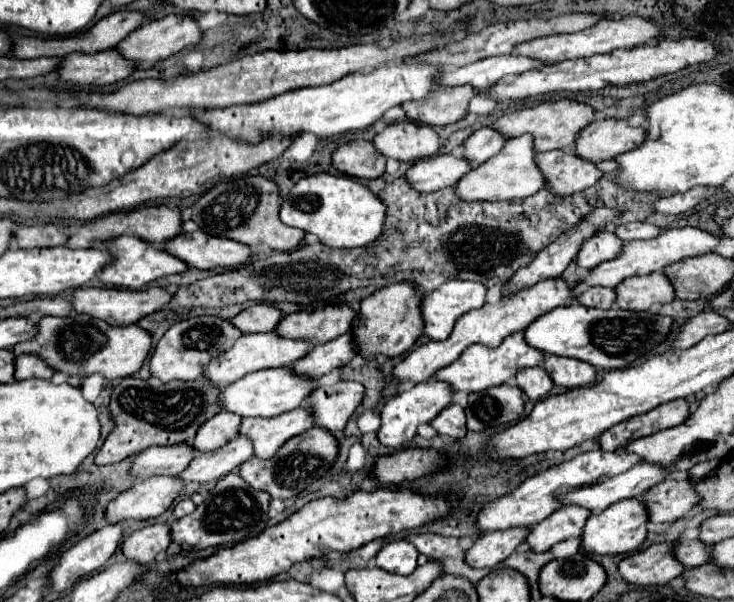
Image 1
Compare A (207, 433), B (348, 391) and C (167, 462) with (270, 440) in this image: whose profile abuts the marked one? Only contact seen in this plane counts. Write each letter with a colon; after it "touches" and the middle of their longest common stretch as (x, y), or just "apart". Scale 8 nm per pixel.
A: touches (240, 426)
B: touches (311, 413)
C: apart

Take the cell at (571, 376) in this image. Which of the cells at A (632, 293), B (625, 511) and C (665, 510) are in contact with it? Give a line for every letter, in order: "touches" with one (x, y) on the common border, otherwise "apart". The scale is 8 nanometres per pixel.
A: apart
B: apart
C: apart

